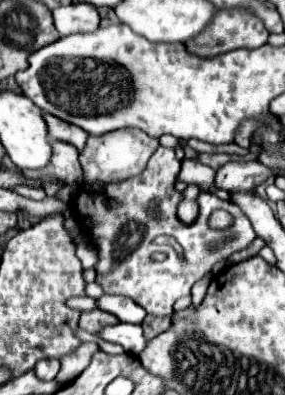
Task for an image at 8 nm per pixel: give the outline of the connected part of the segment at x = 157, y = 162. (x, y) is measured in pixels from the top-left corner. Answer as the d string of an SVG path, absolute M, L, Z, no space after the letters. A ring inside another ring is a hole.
M160 145L160 147L156 149L156 153L150 157L146 169L144 169L140 175L136 175L134 179L126 179L126 181L122 181L122 183L114 183L114 185L110 185L110 187L104 187L102 193L88 195L88 199L86 199L88 203L82 203L82 205L86 205L86 209L82 211L82 215L88 217L88 219L92 219L92 223L94 223L92 229L90 229L90 233L92 233L92 241L94 241L94 245L96 245L96 249L98 249L98 255L100 255L100 261L98 261L98 265L96 265L96 273L98 273L96 281L102 285L102 289L104 289L106 293L112 293L112 295L128 295L130 299L134 299L138 305L142 305L146 311L150 311L150 313L154 313L154 315L170 315L170 313L172 313L172 305L174 305L180 297L190 295L190 289L192 289L192 285L194 285L196 281L200 281L200 279L204 279L204 277L208 277L208 279L214 277L214 275L212 275L212 267L214 267L216 263L228 259L228 257L230 257L232 253L236 253L236 251L242 251L242 249L250 247L250 243L256 239L256 233L254 233L254 229L252 229L252 225L250 225L250 219L240 211L238 205L234 205L234 203L230 203L230 201L222 201L222 199L216 197L214 193L204 191L201 191L200 197L198 197L198 205L200 205L198 219L196 219L192 225L184 225L184 223L176 217L176 205L178 205L178 201L180 201L180 193L174 191L174 187L172 187L170 181L154 181L154 179L168 179L168 169L172 169L172 163L180 163L180 161L176 159L174 149L168 149L168 147L162 147L162 145ZM108 201L118 201L120 207L114 209L114 211L108 211L108 209L106 209L106 203L108 203ZM216 209L228 211L228 213L232 215L234 223L232 223L230 227L226 227L226 229L212 229L210 223L208 223L208 219L210 219L210 215L212 215ZM158 235L172 235L172 237L176 237L176 241L178 241L178 243L182 245L182 249L184 249L184 261L180 261L180 259L168 261L168 257L166 257L166 261L154 261L152 255L158 251L158 247L152 247L152 241L154 241L154 237L158 237ZM224 237L232 237L232 243L226 243L226 245L224 245L222 249L218 249L218 251L208 251L208 249L206 249L208 243L218 241L218 239L224 239Z

